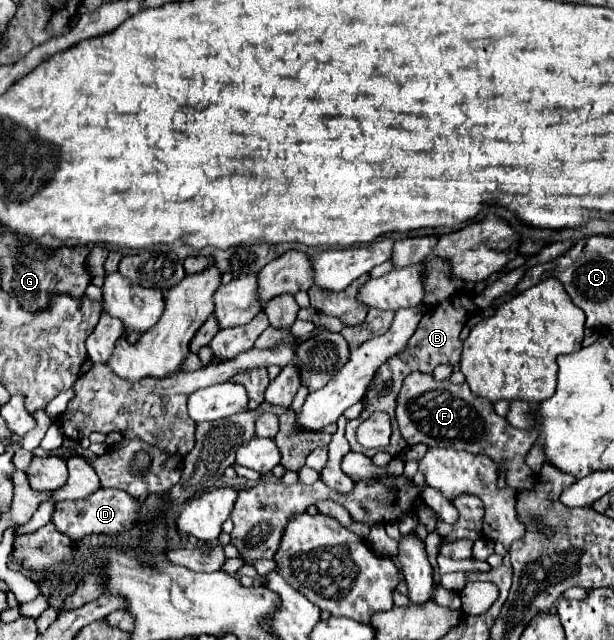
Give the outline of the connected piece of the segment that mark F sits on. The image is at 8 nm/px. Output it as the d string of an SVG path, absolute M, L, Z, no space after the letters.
M411 373L403 379L403 387L397 395L395 417L407 445L425 443L427 447L453 447L469 453L485 453L499 467L507 469L509 487L513 489L531 487L531 479L535 475L525 465L525 455L537 441L539 431L515 429L513 425L509 425L505 417L499 417L495 413L491 401L473 395L467 383L453 385L449 381L437 381L431 375Z

